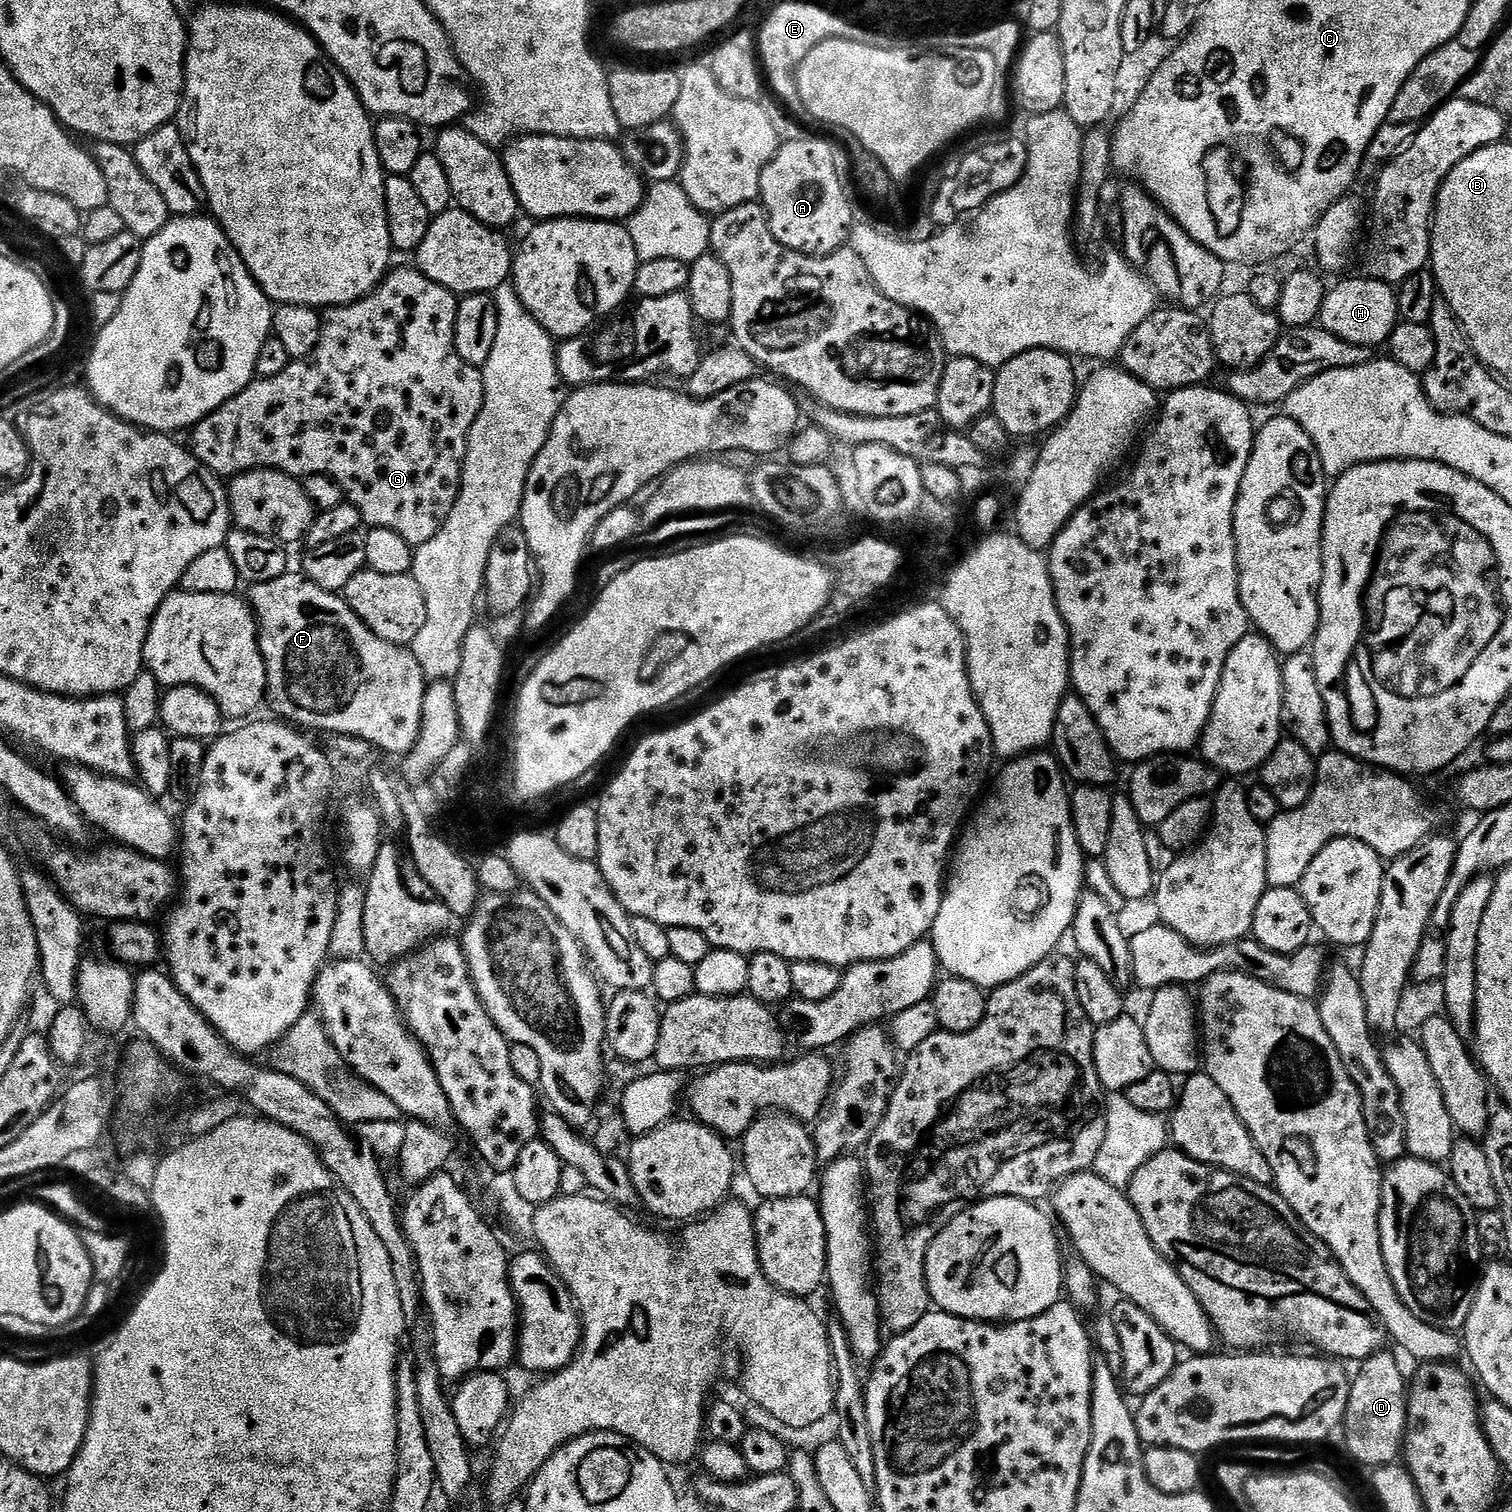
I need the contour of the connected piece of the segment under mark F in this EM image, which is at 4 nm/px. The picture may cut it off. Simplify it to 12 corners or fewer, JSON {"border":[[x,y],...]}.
{"border":[[253,584],[267,707],[403,757],[426,681],[343,595]]}

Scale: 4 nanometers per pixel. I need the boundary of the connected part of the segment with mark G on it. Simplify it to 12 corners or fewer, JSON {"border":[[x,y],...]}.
{"border":[[393,267],[191,429],[221,478],[329,476],[413,546],[460,493],[484,373]]}

